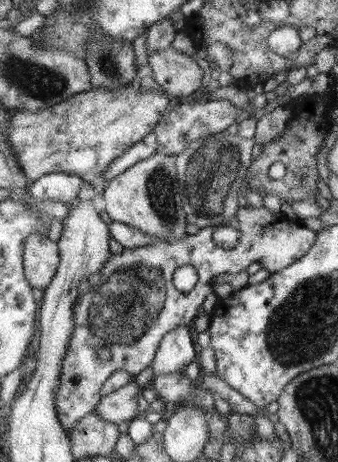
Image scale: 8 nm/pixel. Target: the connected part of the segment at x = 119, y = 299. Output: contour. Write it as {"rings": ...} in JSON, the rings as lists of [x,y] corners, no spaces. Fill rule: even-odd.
{"rings":[[[251,205],[239,207],[236,215],[230,217],[225,224],[240,232],[239,242],[227,250],[217,246],[212,240],[212,232],[216,227],[205,227],[199,229],[195,234],[185,235],[175,244],[157,241],[147,246],[124,248],[120,254],[111,253],[108,256],[107,262],[100,268],[99,284],[92,287],[93,290],[84,292],[72,308],[75,332],[67,346],[67,358],[63,358],[63,364],[61,364],[61,376],[59,376],[61,382],[59,382],[57,396],[55,396],[56,414],[67,434],[70,434],[75,423],[86,414],[95,411],[99,401],[102,401],[101,388],[113,372],[126,370],[131,376],[139,375],[151,366],[163,336],[175,328],[189,329],[191,321],[195,321],[202,312],[203,301],[208,294],[215,294],[219,300],[232,294],[231,285],[219,280],[220,274],[226,276],[225,274],[243,272],[252,262],[261,262],[262,268],[270,273],[279,272],[305,256],[316,239],[315,231],[303,226],[299,221],[285,218],[282,212],[274,215],[264,206],[260,208]],[[185,264],[196,268],[198,274],[196,287],[189,292],[181,292],[173,284],[173,273],[179,266]],[[103,347],[111,353],[109,362],[103,363],[99,360],[99,349]]]}

